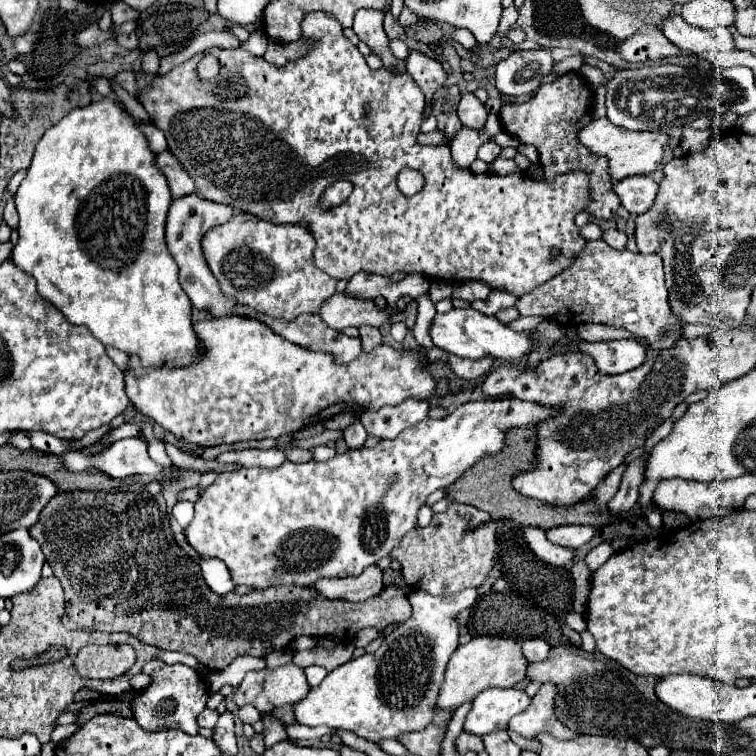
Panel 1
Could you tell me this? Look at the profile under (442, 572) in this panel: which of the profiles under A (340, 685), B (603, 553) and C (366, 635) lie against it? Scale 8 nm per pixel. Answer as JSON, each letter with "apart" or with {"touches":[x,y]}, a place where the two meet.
{"A":{"touches":[444,594]},"B":"apart","C":"apart"}

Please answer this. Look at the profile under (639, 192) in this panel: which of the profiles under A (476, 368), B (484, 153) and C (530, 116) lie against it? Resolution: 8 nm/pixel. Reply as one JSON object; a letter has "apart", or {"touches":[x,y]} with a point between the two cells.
{"A":"apart","B":"apart","C":{"touches":[615,193]}}

